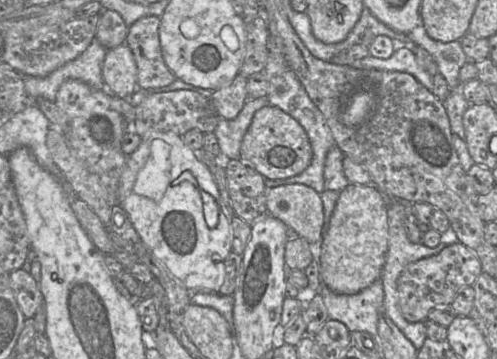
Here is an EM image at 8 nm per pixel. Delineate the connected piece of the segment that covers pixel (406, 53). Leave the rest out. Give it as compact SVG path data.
M397 46L388 59L379 59L368 55L363 59L354 61L351 67L405 72L412 75L430 92L433 90L432 76L418 64L410 47Z

